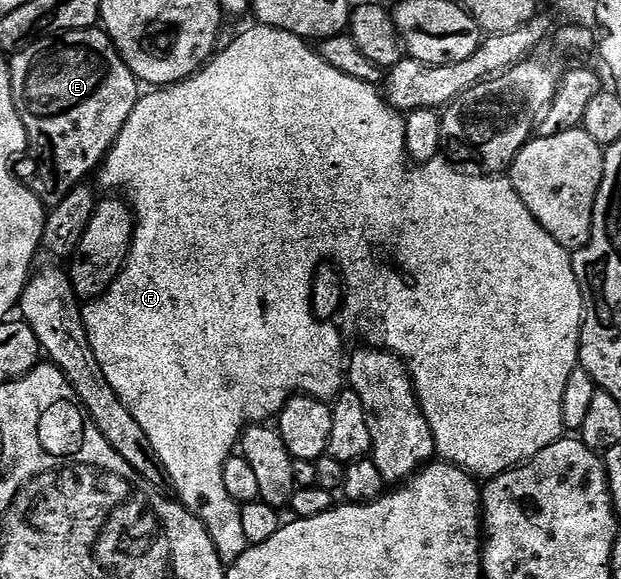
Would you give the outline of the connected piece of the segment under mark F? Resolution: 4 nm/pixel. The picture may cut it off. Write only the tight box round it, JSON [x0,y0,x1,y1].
[82,24,584,563]

